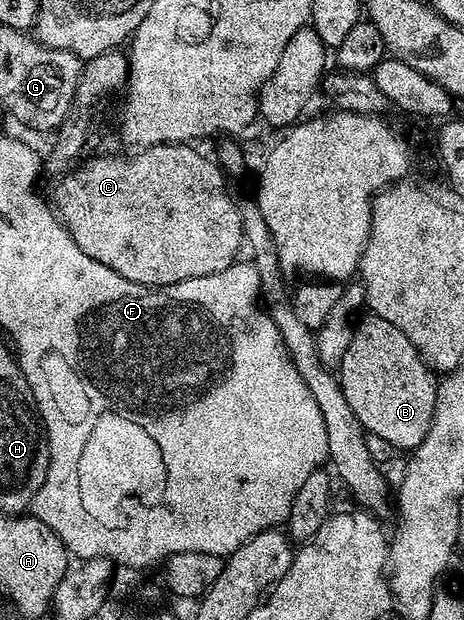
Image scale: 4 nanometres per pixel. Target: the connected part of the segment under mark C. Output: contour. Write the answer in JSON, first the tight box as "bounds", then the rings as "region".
{"bounds":[55,143,244,287],"region":[[[158,143],[137,150],[137,155],[100,155],[81,162],[59,180],[55,210],[86,257],[102,261],[126,281],[147,287],[165,287],[190,277],[222,273],[237,262],[236,254],[244,243],[244,222],[237,200],[232,200],[228,192],[229,180],[219,162],[208,160],[194,148],[186,143]]]}

